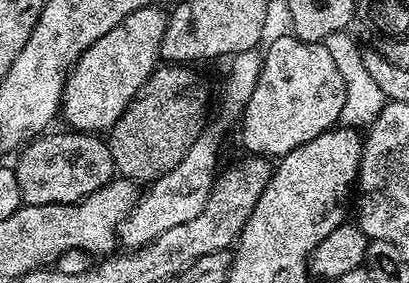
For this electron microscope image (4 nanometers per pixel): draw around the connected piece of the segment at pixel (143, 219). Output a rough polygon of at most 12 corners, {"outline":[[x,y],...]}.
{"outline":[[257,49],[233,54],[217,121],[140,194],[119,241],[149,245],[203,211],[225,132],[259,83]]}

